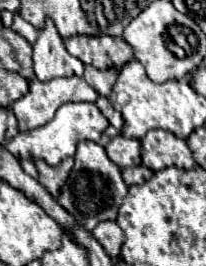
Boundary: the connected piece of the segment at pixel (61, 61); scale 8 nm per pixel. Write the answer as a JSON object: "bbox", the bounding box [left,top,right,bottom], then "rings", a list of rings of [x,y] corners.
{"bbox":[33,17,83,81],"rings":[[[49,17],[45,19],[45,27],[39,31],[39,37],[33,45],[33,69],[39,81],[83,75],[83,63],[69,55],[57,27]]]}

